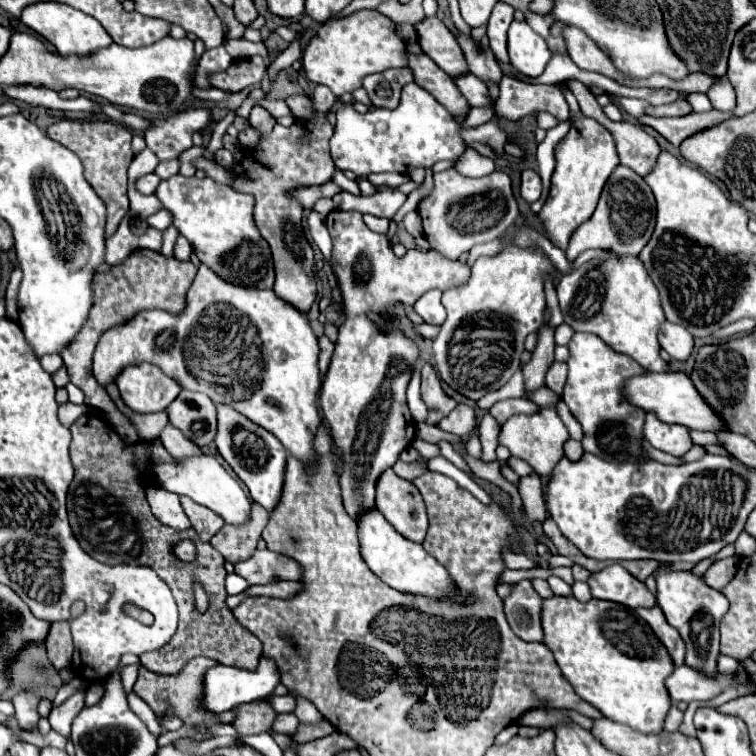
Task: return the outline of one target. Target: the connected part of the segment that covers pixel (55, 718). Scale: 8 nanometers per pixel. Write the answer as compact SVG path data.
M77 691L65 703L61 703L59 707L53 707L53 711L49 715L51 727L57 733L61 733L63 737L69 737L71 735L71 723L83 707L85 707L85 691Z

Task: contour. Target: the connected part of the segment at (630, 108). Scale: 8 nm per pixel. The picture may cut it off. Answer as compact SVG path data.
M609 95L611 103L615 103L617 107L621 107L625 113L631 113L633 117L641 117L645 115L645 109L649 107L649 103L641 101L641 99L625 99L625 97L617 97L617 95Z

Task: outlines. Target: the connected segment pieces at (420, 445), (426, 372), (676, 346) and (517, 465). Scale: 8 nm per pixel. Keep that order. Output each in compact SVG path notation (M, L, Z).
M415 437L413 439L413 443L411 443L411 447L413 449L417 449L423 457L427 457L427 459L431 459L431 457L437 457L439 455L439 447L437 445L433 445L433 443L427 443L427 441L423 441L421 437Z
M429 363L423 365L421 399L425 401L425 405L429 409L427 423L431 423L431 425L437 425L445 415L449 415L457 407L457 403L451 397L447 397L445 391L441 389L441 381Z
M665 321L659 329L657 339L661 349L665 349L677 361L685 361L693 351L693 337L687 333L685 327L679 327L675 323Z
M513 456L508 459L508 465L520 477L527 476L535 472L527 462Z

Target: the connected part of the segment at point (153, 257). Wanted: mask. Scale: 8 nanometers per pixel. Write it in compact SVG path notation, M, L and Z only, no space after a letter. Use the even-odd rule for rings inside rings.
M149 249L133 251L125 259L125 263L113 265L103 275L95 275L95 283L93 283L95 305L91 307L91 315L87 317L83 331L79 331L79 335L65 347L65 351L59 353L63 357L63 363L67 365L71 383L77 385L85 393L85 405L109 413L109 425L115 427L115 431L119 431L119 435L123 435L123 439L127 439L127 443L141 443L143 439L139 439L139 433L135 431L135 427L131 427L131 421L125 415L119 415L119 409L107 395L105 387L101 387L95 381L93 371L91 371L91 359L93 359L95 345L109 327L129 321L131 315L135 315L141 309L163 309L163 311L171 311L171 313L181 313L185 309L185 295L195 279L195 273L197 273L197 267L191 261L177 261L175 257L165 257L165 255L161 255L157 251L149 251Z

